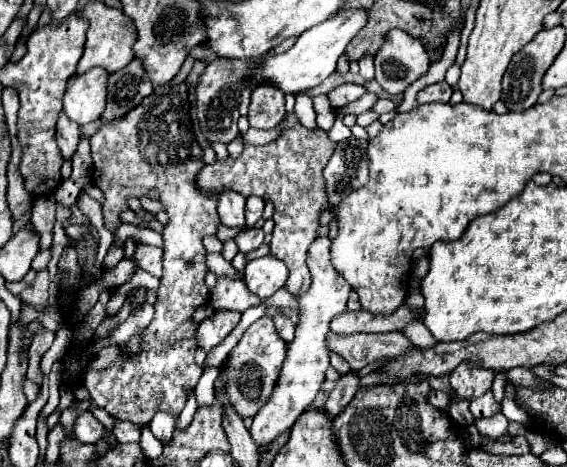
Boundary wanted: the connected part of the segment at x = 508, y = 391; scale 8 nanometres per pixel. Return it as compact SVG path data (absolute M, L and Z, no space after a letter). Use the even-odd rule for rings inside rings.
M506 384L504 388L504 400L502 400L502 414L508 418L508 420L514 420L514 422L520 422L524 426L524 410L520 410L516 406L516 402L512 400L512 394L514 394L514 386L512 384Z

